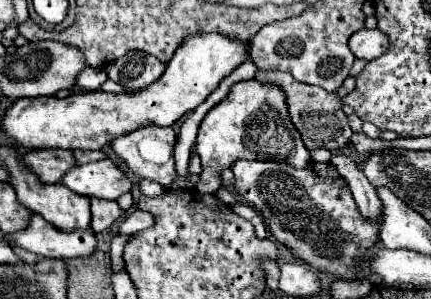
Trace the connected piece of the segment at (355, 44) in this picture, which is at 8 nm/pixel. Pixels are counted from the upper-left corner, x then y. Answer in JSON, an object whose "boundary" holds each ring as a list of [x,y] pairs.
{"boundary":[[[361,29],[351,35],[349,49],[357,59],[373,61],[389,49],[389,37],[379,29]]]}

